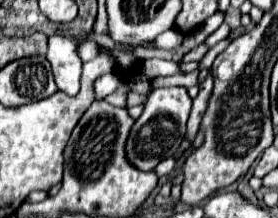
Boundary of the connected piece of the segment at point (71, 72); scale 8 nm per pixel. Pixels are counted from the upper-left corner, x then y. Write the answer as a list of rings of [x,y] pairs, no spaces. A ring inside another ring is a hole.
[[[49,36],[49,50],[46,58],[51,62],[55,84],[61,92],[75,96],[79,92],[81,78],[81,60],[77,56],[77,38],[67,36]]]

